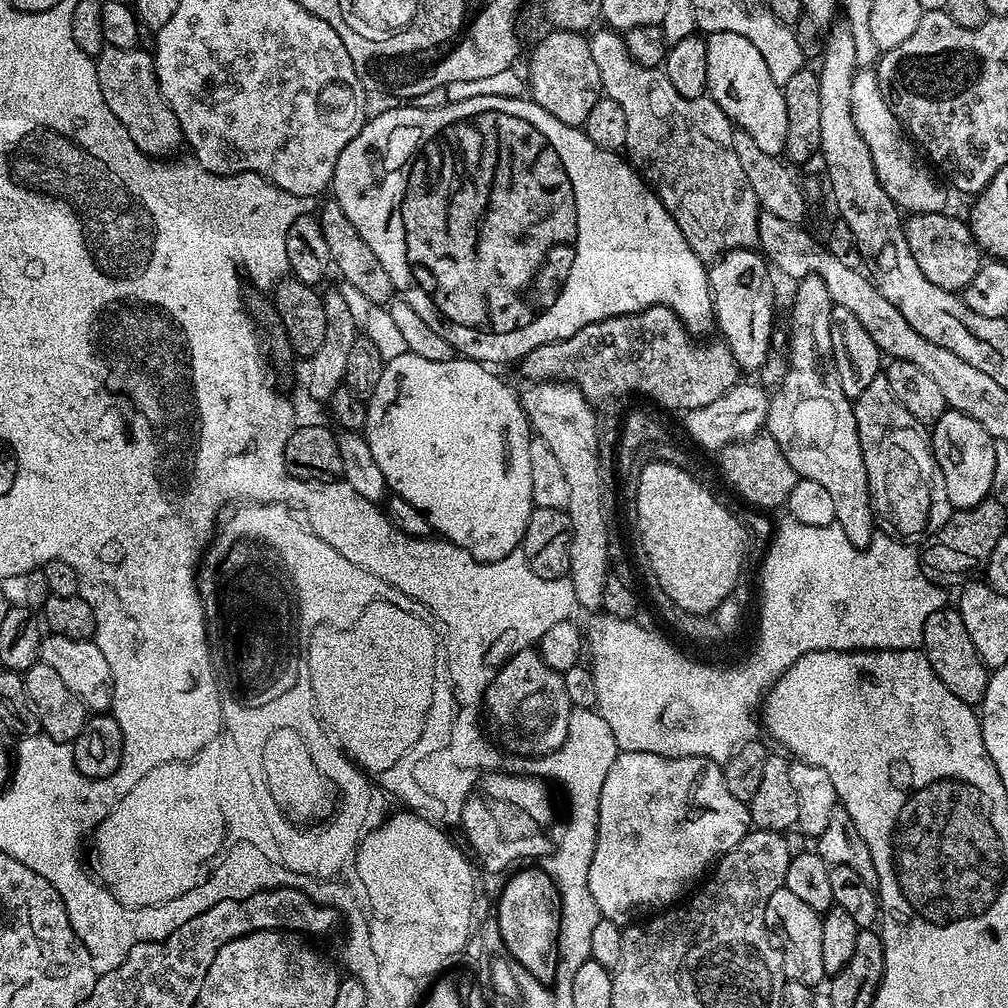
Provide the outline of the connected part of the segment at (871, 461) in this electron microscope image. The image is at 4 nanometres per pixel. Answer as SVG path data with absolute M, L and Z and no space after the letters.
M884 374L876 376L874 382L870 382L870 386L866 386L866 390L862 390L862 394L855 397L852 409L854 410L854 418L858 422L858 442L862 446L862 458L866 462L866 478L868 479L868 493L872 499L872 510L882 521L882 524L882 519L884 519L885 526L889 528L885 529L900 538L908 538L904 536L927 538L942 526L946 526L946 522L952 516L954 509L950 498L946 494L946 478L942 478L942 470L938 466L935 454L932 452L932 437L929 425L923 424L918 418L914 418L914 414L910 414L910 410L906 410L906 406L902 406L902 402L898 402L898 398L894 398L894 390L890 390L890 382L887 375Z

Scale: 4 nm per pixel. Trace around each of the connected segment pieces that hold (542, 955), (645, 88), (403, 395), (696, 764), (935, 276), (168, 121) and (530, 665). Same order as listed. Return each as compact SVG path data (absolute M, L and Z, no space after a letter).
M522 870L514 880L496 880L504 882L504 894L486 908L486 914L478 914L483 924L502 942L508 942L508 948L514 948L514 954L520 954L523 964L531 964L534 974L540 980L550 980L554 970L554 916L552 916L552 898L554 890L548 878L536 870Z
M607 26L597 27L588 36L588 45L598 66L603 95L618 102L626 113L623 151L627 159L656 193L662 206L666 206L694 254L711 262L736 248L755 249L760 242L758 222L762 209L754 194L754 186L750 186L750 178L746 178L746 170L742 170L738 153L734 150L734 125L728 115L707 94L693 100L682 98L678 90L670 86L670 78L663 70L642 66L630 55L619 31Z
M406 351L401 357L385 363L383 376L379 379L371 395L367 397L368 413L364 423L363 437L368 441L370 454L374 454L374 462L382 469L382 478L390 489L391 495L406 498L414 510L418 510L430 522L432 532L437 537L449 540L454 546L466 549L476 560L489 564L513 555L521 547L526 530L526 522L533 510L532 487L530 486L530 425L528 415L520 405L519 395L511 392L491 367L479 360L453 358L446 362L430 362L427 358L418 358L418 354Z
M620 752L611 761L606 782L602 782L598 838L590 858L588 875L590 894L594 894L601 917L627 926L645 914L675 905L719 861L721 855L734 850L749 831L747 803L734 798L734 794L726 790L724 769L717 761L705 756Z
M947 211L909 215L903 221L904 233L906 246L910 246L914 262L918 262L918 270L922 270L922 274L926 274L926 278L934 282L934 286L960 294L970 278L978 274L982 263L982 249L972 237L971 227L965 221L963 224L958 217L948 215Z
M104 47L95 57L98 86L102 86L102 98L106 98L106 106L110 106L112 119L118 121L130 138L134 138L134 146L147 156L168 158L171 152L182 148L184 134L174 110L170 110L166 98L160 93L153 53L143 52L142 48Z
M535 647L523 648L520 656L515 655L508 668L499 676L495 684L492 684L489 693L489 703L492 712L496 713L499 725L503 725L504 740L507 741L507 751L512 754L522 755L527 752L553 752L560 748L568 734L569 714L574 710L570 698L566 694L566 682L561 673L555 672L540 657Z

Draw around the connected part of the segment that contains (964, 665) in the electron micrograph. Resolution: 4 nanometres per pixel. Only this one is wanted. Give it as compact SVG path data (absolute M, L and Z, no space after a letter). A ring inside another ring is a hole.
M951 607L939 608L924 623L924 643L922 651L930 662L934 674L942 678L946 690L962 702L976 706L981 703L986 694L990 669L984 665L982 658L978 658L978 650L974 650L974 642L970 642L970 634L966 634L966 626L962 626L959 611L950 610Z

